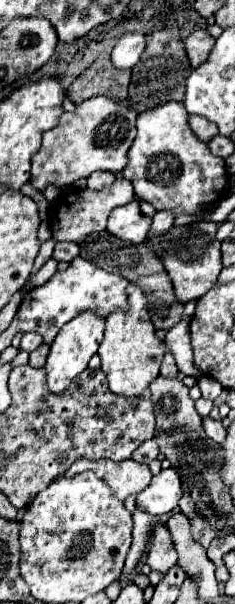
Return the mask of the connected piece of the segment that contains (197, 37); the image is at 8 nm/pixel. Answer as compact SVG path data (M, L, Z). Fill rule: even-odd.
M195 29L189 33L189 37L183 43L185 43L185 51L191 67L199 67L207 59L207 53L211 51L211 45L215 43L215 39L205 29Z

